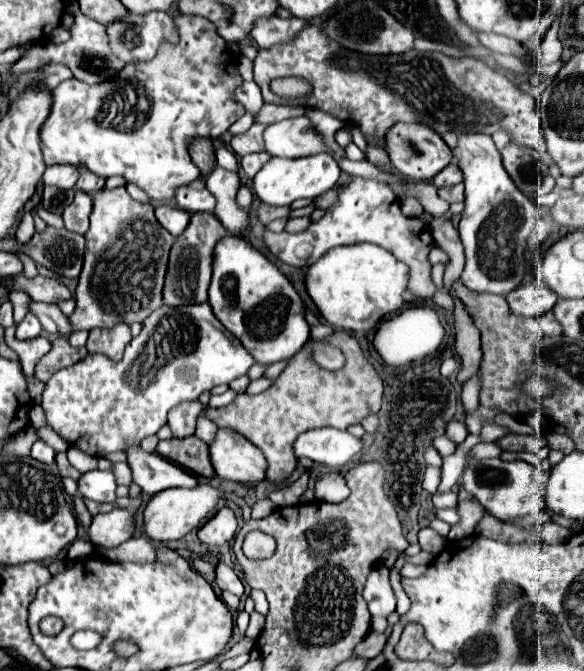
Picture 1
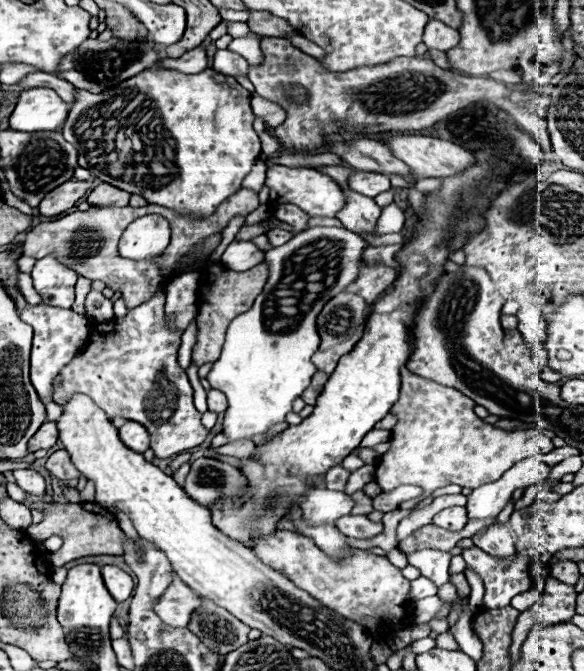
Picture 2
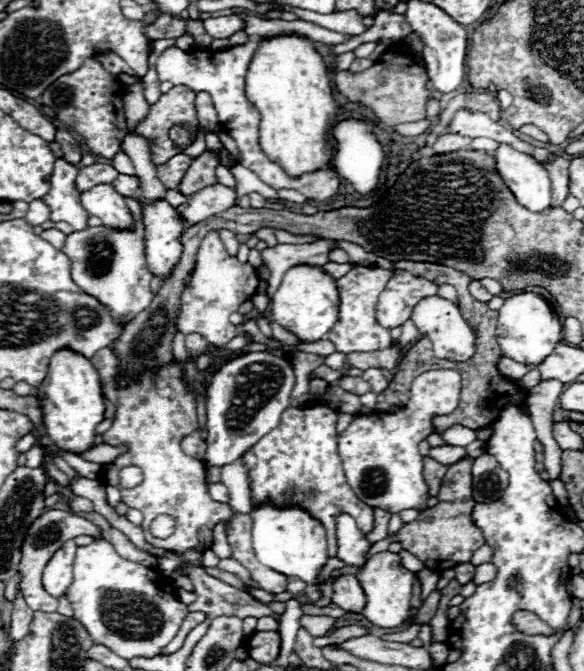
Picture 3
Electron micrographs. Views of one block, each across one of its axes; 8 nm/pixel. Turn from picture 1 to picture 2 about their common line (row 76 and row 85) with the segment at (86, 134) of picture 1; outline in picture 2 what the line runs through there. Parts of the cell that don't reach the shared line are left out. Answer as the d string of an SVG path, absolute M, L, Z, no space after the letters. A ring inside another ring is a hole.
M152 68L100 94L80 88L74 88L74 92L76 96L62 132L64 138L78 148L78 166L90 170L102 182L130 194L144 196L150 204L160 204L174 208L180 214L206 218L220 202L240 190L242 180L260 158L260 138L252 128L252 94L234 78L218 74L212 68L206 68L196 76L168 68ZM110 132L114 132L112 140L106 138ZM94 142L114 142L114 148L112 152L98 154L94 150Z

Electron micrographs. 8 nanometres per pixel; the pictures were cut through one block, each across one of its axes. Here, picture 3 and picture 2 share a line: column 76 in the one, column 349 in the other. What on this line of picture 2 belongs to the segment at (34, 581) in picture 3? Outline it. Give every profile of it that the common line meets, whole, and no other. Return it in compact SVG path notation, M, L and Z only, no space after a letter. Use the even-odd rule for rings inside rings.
M342 516L336 522L338 530L350 538L374 538L382 532L382 524L370 522L366 516Z

